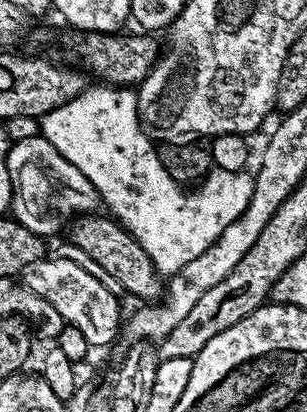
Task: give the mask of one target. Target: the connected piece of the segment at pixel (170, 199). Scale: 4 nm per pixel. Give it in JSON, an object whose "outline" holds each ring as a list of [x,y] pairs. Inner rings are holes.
{"outline":[[[94,84],[84,91],[80,96],[76,96],[72,100],[68,100],[68,104],[64,104],[60,108],[56,108],[52,112],[48,112],[40,120],[40,134],[49,140],[53,148],[60,152],[64,159],[71,161],[76,168],[80,168],[80,172],[84,172],[84,176],[88,176],[88,180],[96,188],[99,199],[107,206],[109,213],[113,215],[117,221],[122,223],[127,232],[134,235],[134,238],[140,244],[140,248],[144,248],[147,258],[159,275],[169,276],[175,274],[180,268],[184,268],[184,264],[188,264],[188,260],[196,260],[196,256],[200,256],[200,252],[204,252],[211,244],[220,236],[220,232],[224,232],[224,228],[228,228],[228,224],[232,224],[246,211],[246,205],[252,200],[252,192],[254,191],[253,177],[246,170],[219,170],[211,169],[210,173],[197,183],[196,188],[190,188],[185,194],[183,187],[176,180],[172,180],[172,176],[168,176],[168,172],[164,172],[164,168],[158,159],[158,151],[155,143],[147,138],[145,132],[138,121],[138,95],[133,89],[125,86],[111,86],[109,84]]]}

